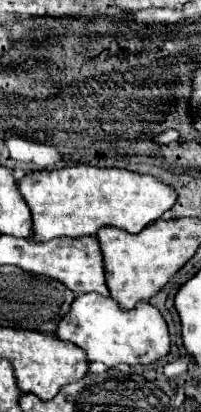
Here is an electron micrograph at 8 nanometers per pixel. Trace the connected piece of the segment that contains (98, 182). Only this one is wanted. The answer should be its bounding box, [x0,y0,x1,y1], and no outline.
[18,165,176,243]

